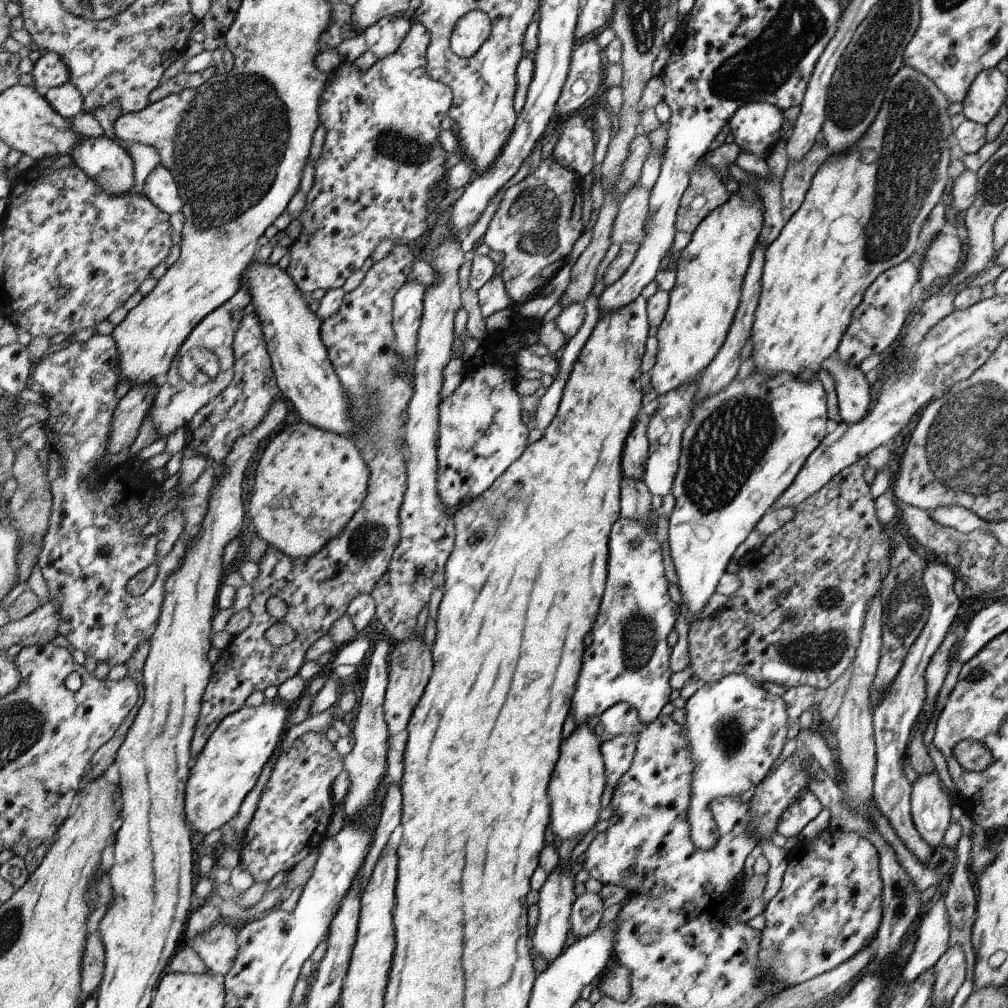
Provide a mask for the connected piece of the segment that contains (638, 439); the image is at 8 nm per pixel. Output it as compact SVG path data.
M640 421L632 427L626 437L622 453L622 470L624 476L642 479L647 460L649 459L649 440L647 437L647 421Z

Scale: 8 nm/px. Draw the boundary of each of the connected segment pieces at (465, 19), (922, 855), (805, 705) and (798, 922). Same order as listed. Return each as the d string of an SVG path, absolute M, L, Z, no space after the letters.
M474 9L462 16L453 32L453 47L458 56L476 55L488 37L492 34L492 20L489 14L481 9Z
M937 561L926 562L922 580L931 604L926 624L910 647L901 669L892 681L890 690L873 710L873 737L877 754L873 778L873 800L882 816L888 819L898 838L925 866L932 858L933 848L919 835L913 823L911 815L912 785L904 775L903 766L906 764L907 746L925 705L926 667L930 664L933 654L941 647L948 631L955 624L960 608L960 601L954 593L953 587L956 579L954 569Z
M800 685L787 689L781 696L786 704L786 713L788 714L789 729L786 734L786 742L795 738L799 731L800 726L798 717L802 712L810 708L815 702L819 700L820 693L817 689L808 685Z
M828 826L813 840L799 838L798 844L787 851L787 867L783 874L780 890L772 900L769 900L766 909L762 913L765 916L766 925L761 930L759 974L768 977L770 980L778 981L783 988L788 988L804 983L815 976L840 966L861 948L872 944L872 940L876 938L884 914L884 905L881 903L883 894L884 884L881 879L880 853L877 851L877 847L866 837L862 837L854 831L840 830Z

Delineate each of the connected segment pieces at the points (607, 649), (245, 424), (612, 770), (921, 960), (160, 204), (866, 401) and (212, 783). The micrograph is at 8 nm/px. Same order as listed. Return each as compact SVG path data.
M622 517L613 524L609 542L608 586L605 598L600 605L598 618L592 626L592 646L586 652L586 664L583 664L581 678L577 680L576 694L573 695L573 717L577 726L588 722L594 716L600 716L618 703L631 704L639 714L640 723L650 724L656 720L660 710L670 700L670 654L672 648L666 642L666 636L674 629L680 615L679 604L674 603L668 593L668 584L663 563L663 550L655 537L642 521Z
M257 315L243 318L234 343L237 362L234 380L218 397L194 414L185 431L185 448L193 448L208 460L222 462L229 454L234 441L246 431L257 427L269 412L270 405L283 394L277 385L273 363L263 339L261 321Z
M618 736L613 742L602 744L610 788L616 789L621 776L628 772L637 750L637 738Z
M940 893L922 911L914 950L901 971L902 982L910 984L923 972L933 968L937 960L948 950L950 931L945 901Z
M162 163L146 177L144 195L162 212L181 212L183 204L173 174Z
M835 356L823 360L821 368L834 378L842 422L859 422L870 408L871 384L868 383L865 373L859 366L851 365Z
M266 700L257 707L244 706L233 712L213 732L204 750L195 759L185 788L185 817L194 830L206 836L232 820L250 792L262 768L280 744L286 728L286 708Z

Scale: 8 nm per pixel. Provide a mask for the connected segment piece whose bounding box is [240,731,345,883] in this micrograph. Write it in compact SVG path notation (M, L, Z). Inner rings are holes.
M308 731L295 741L288 752L276 758L270 778L262 791L259 806L242 836L240 865L250 871L256 883L270 882L278 872L284 870L288 872L306 858L306 855L314 851L318 852L319 847L328 837L328 825L335 811L333 784L345 766L342 755L334 746L334 742L331 742L324 733Z

